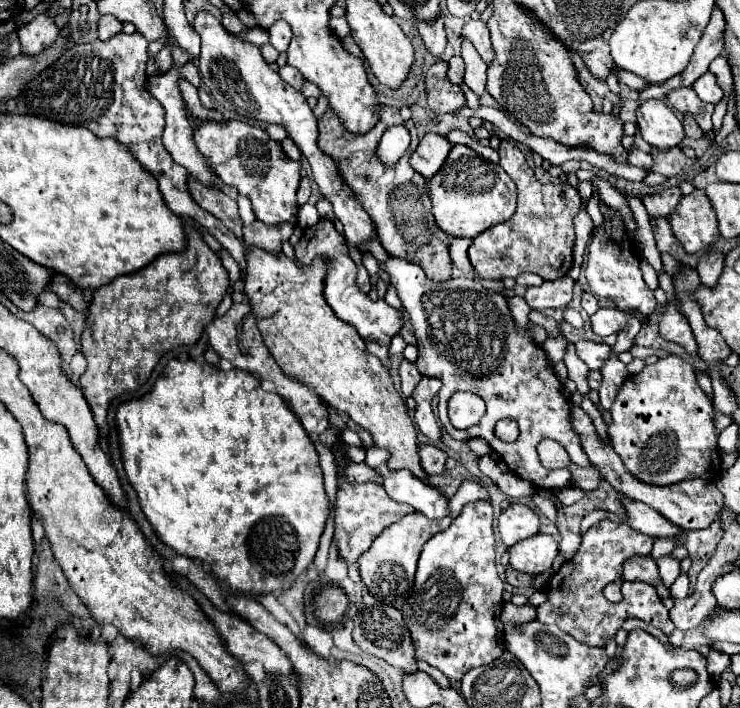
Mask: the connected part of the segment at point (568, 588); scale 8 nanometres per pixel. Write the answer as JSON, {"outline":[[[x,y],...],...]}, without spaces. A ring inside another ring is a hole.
{"outline":[[[601,520],[581,534],[581,546],[577,554],[567,560],[543,586],[547,602],[537,606],[537,622],[557,624],[563,632],[571,634],[587,646],[605,648],[609,640],[615,638],[617,630],[627,618],[637,618],[659,628],[663,634],[671,636],[675,630],[669,610],[663,606],[657,590],[645,582],[623,580],[623,562],[629,556],[650,556],[654,538],[633,530],[627,524],[617,524],[613,520]],[[615,580],[621,580],[623,600],[613,604],[603,596],[603,588]]]}

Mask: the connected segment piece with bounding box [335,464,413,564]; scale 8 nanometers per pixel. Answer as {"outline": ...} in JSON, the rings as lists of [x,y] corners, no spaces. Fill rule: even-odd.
{"outline":[[[341,464],[337,466],[337,478],[339,478],[339,492],[337,492],[337,500],[335,500],[335,546],[337,546],[339,556],[343,560],[347,560],[349,564],[353,564],[365,550],[369,550],[371,542],[377,538],[377,534],[383,528],[397,522],[401,516],[413,512],[413,508],[393,502],[385,494],[383,486],[379,486],[375,482],[365,482],[365,484],[347,482]],[[355,530],[359,530],[359,532],[355,532]]]}

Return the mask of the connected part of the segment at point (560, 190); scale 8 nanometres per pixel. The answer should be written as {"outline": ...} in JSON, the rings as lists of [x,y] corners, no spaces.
{"outline":[[[501,140],[497,152],[501,168],[517,184],[517,210],[511,220],[497,224],[473,238],[473,244],[469,246],[471,266],[483,280],[517,278],[523,272],[539,274],[543,280],[563,278],[573,264],[573,216],[581,206],[579,192],[567,182],[547,186],[541,184],[535,178],[533,168],[527,164],[523,150],[511,140]]]}

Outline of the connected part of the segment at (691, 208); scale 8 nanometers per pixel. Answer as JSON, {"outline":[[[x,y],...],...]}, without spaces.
{"outline":[[[705,190],[683,196],[681,204],[669,216],[669,224],[687,252],[703,252],[721,238],[717,214]]]}

